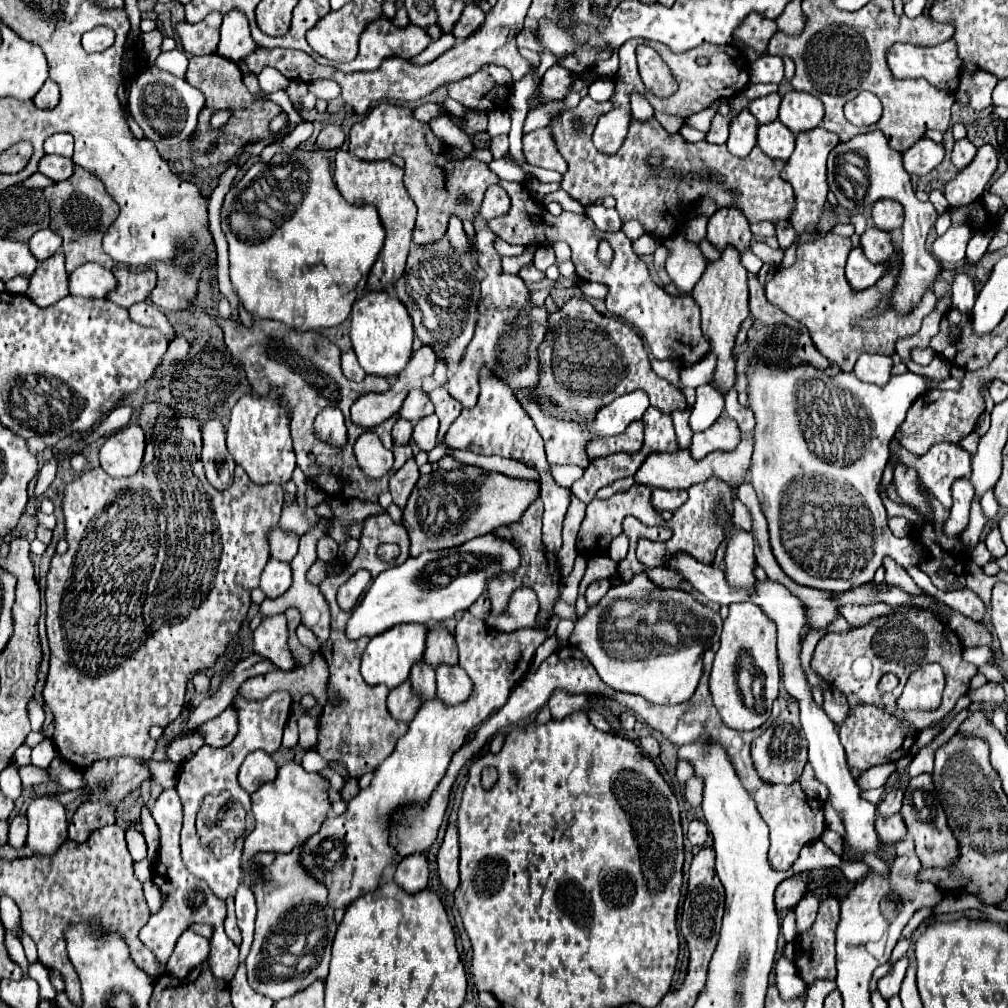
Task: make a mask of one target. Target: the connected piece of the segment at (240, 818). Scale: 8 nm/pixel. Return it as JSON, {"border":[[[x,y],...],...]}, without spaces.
{"border":[[[274,692],[266,700],[246,700],[246,698],[236,696],[232,706],[238,712],[238,734],[236,734],[236,738],[228,746],[218,748],[218,750],[202,746],[188,762],[184,762],[180,766],[178,782],[176,782],[176,792],[178,792],[178,796],[180,796],[182,804],[184,804],[182,860],[184,860],[186,868],[194,876],[206,880],[210,890],[222,900],[226,900],[230,894],[234,894],[240,882],[250,886],[250,882],[256,876],[256,870],[246,870],[246,872],[240,870],[240,856],[242,856],[244,838],[252,830],[252,812],[250,812],[250,794],[236,782],[238,768],[252,750],[264,750],[264,752],[272,754],[272,752],[276,752],[280,748],[282,730],[284,730],[288,718],[290,718],[292,696],[288,692]]]}

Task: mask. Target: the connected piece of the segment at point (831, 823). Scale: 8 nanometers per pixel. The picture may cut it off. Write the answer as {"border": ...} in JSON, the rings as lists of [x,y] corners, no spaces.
{"border":[[[828,802],[824,804],[824,822],[826,822],[826,828],[838,832],[842,838],[844,838],[844,826],[840,826],[840,814],[836,814],[836,810],[832,810],[832,806],[828,806]]]}

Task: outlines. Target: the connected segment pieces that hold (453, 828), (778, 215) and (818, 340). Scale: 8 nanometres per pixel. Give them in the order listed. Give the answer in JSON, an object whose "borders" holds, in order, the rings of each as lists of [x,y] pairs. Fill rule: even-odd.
{"borders":[[[[454,822],[448,824],[438,852],[438,876],[450,892],[458,887],[458,826]]],[[[584,96],[574,110],[562,108],[556,116],[552,116],[552,120],[548,124],[552,130],[552,138],[556,142],[558,152],[568,162],[568,172],[562,174],[560,188],[566,190],[582,206],[596,202],[596,198],[614,196],[616,198],[616,210],[618,210],[622,222],[628,222],[632,218],[640,220],[642,226],[646,228],[646,232],[654,234],[656,238],[668,238],[676,230],[686,228],[686,210],[690,208],[688,204],[694,204],[700,196],[708,196],[708,198],[716,200],[718,208],[726,208],[730,204],[738,206],[750,224],[760,222],[760,220],[770,220],[770,222],[788,220],[788,216],[794,208],[794,192],[792,192],[792,186],[780,178],[780,170],[784,168],[782,160],[770,160],[758,146],[754,146],[754,150],[748,154],[748,158],[736,158],[728,152],[726,144],[716,146],[716,144],[708,144],[706,140],[690,144],[680,134],[668,134],[656,122],[656,118],[650,118],[644,122],[632,118],[622,148],[614,156],[608,156],[608,154],[596,150],[592,144],[592,130],[596,126],[596,120],[602,114],[606,114],[608,110],[612,110],[612,102],[594,102],[590,96]],[[574,118],[584,118],[584,128],[582,128],[584,132],[580,132],[580,134],[574,132],[574,128],[572,128]],[[656,148],[664,152],[664,162],[662,162],[662,166],[652,170],[650,166],[646,166],[646,158]]],[[[826,232],[818,240],[798,244],[796,262],[786,268],[776,268],[772,280],[766,284],[768,302],[802,322],[808,328],[818,352],[824,354],[830,362],[838,364],[844,372],[852,372],[854,362],[864,352],[886,356],[894,354],[896,340],[916,334],[920,330],[922,318],[928,316],[936,304],[936,294],[928,290],[924,292],[918,306],[910,310],[910,314],[898,314],[890,306],[890,296],[902,268],[902,262],[898,260],[898,246],[894,246],[894,254],[890,258],[890,272],[868,290],[852,294],[844,276],[844,264],[850,248],[850,238]]]]}

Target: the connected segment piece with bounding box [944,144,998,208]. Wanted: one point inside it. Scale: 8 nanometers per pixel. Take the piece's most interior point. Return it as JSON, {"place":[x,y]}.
{"place":[967,187]}

